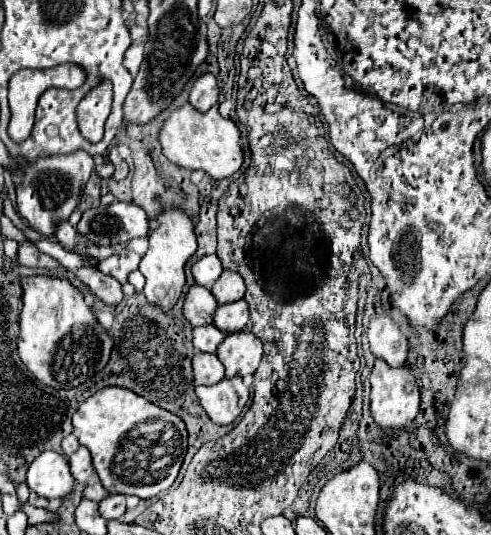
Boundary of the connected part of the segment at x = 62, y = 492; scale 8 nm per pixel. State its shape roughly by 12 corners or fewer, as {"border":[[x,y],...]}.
{"border":[[39,454],[27,486],[47,500],[75,488],[67,458]]}

